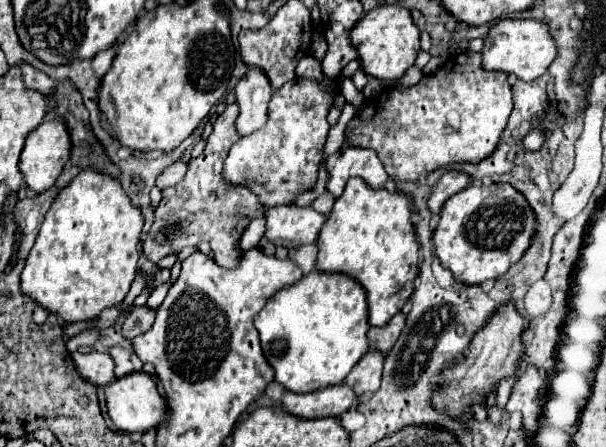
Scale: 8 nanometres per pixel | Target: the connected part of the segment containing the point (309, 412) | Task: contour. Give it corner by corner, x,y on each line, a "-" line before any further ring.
346,384
328,386
310,394
284,392
284,398
282,398
282,410
298,418
340,416
342,412
346,412
356,404
358,404
358,398
354,396
352,388
348,388

